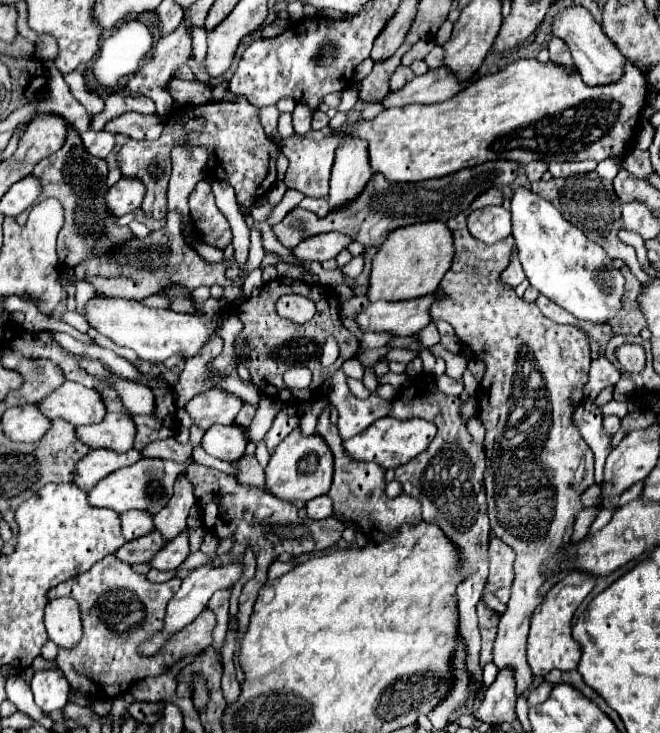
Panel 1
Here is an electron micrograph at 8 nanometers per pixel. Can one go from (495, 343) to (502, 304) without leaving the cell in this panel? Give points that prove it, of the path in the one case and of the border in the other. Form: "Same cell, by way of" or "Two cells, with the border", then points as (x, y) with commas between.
Same cell, by way of (500, 324)

